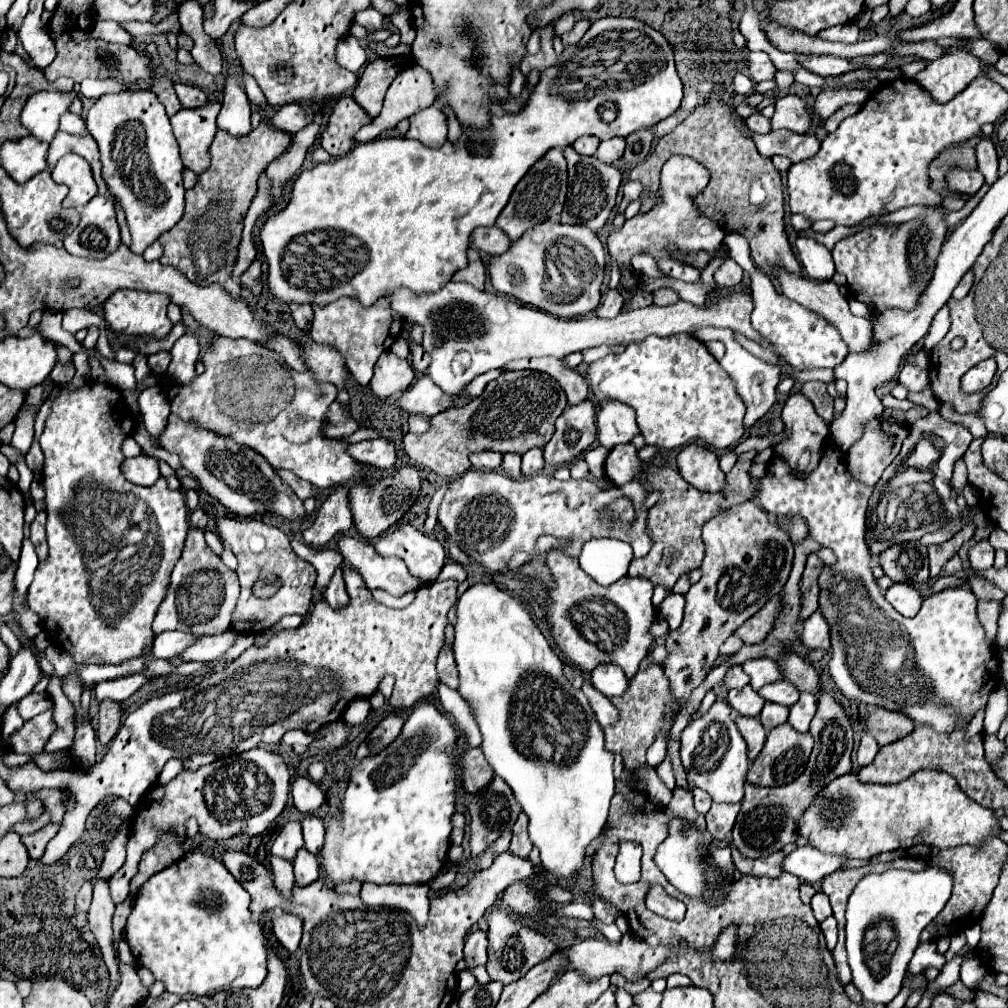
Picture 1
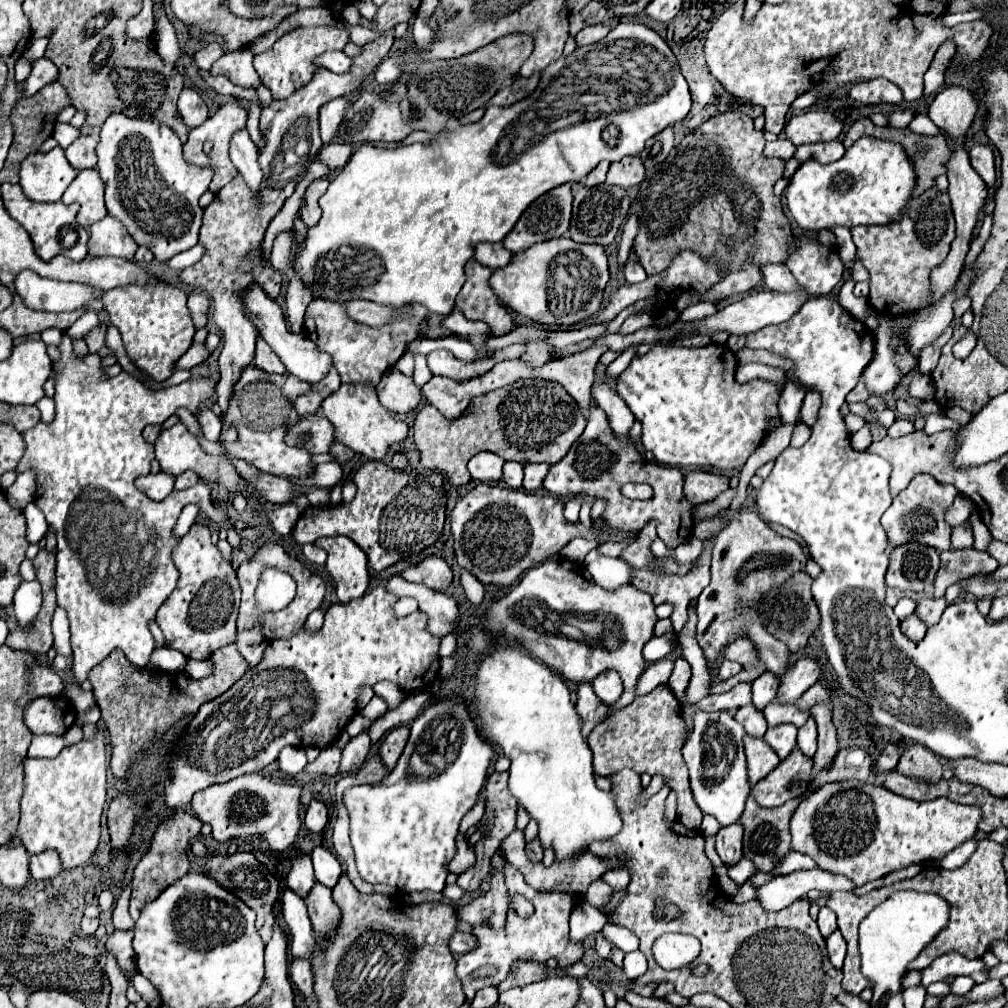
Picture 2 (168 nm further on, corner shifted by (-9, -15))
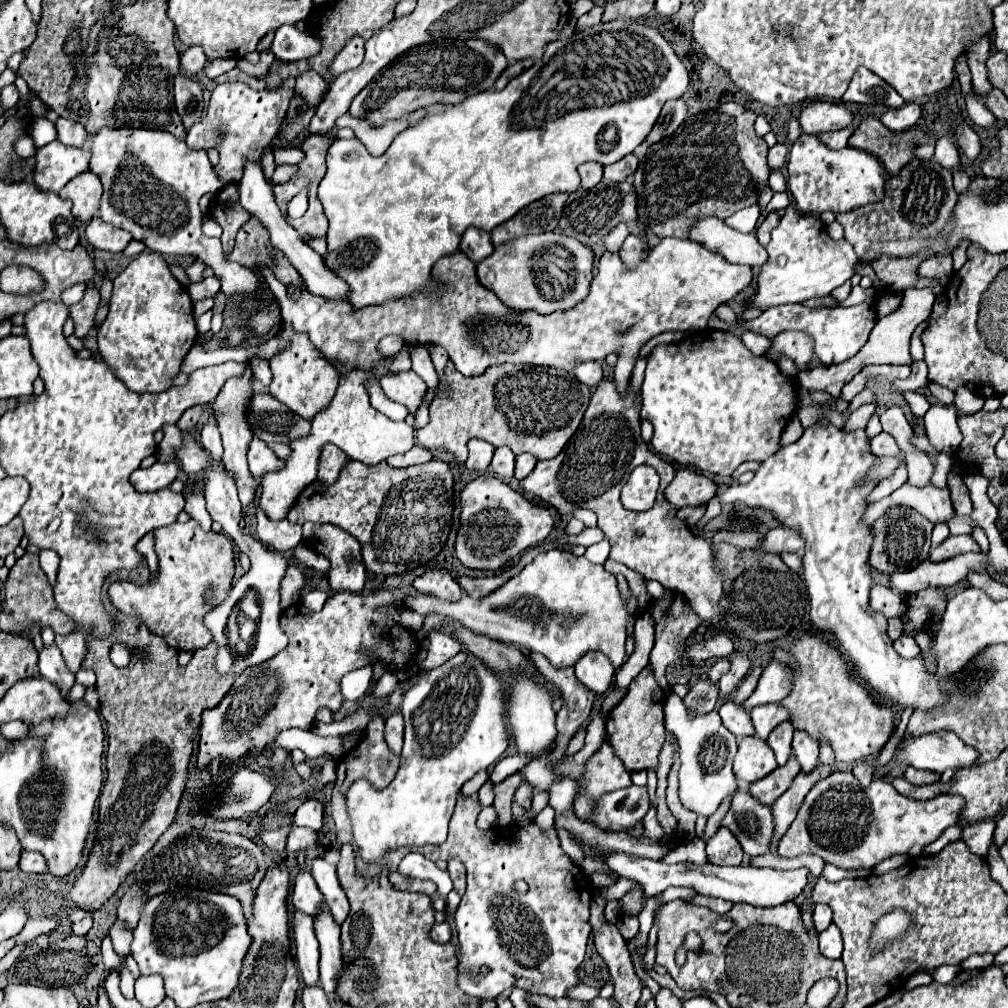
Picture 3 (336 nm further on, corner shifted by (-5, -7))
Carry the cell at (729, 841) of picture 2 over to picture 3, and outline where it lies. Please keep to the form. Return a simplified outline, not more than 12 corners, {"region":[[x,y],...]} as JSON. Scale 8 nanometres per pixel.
{"region":[[719,828],[707,840],[707,860],[739,866],[743,850],[737,838]]}

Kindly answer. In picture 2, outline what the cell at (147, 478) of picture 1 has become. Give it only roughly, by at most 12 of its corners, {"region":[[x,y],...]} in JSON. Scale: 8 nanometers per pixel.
{"region":[[147,474],[135,486],[153,500],[163,500],[175,478],[171,474]]}

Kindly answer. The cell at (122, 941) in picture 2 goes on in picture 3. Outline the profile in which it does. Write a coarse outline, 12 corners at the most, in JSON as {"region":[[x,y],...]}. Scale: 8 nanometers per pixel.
{"region":[[111,938],[101,944],[101,956],[107,970],[117,970],[121,958],[111,946]]}

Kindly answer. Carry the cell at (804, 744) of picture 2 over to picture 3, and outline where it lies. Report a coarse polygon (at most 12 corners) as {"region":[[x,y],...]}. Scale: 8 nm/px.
{"region":[[805,732],[793,736],[793,754],[801,772],[817,766],[819,744]]}

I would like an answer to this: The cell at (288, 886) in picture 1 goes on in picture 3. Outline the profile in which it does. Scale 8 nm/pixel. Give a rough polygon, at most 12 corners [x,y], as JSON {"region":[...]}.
{"region":[[295,912],[297,966],[305,986],[319,982],[319,942],[313,920]]}

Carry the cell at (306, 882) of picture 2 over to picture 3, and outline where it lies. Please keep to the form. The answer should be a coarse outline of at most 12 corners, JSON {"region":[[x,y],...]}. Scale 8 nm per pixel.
{"region":[[299,872],[293,906],[319,916],[323,894],[309,872]]}

